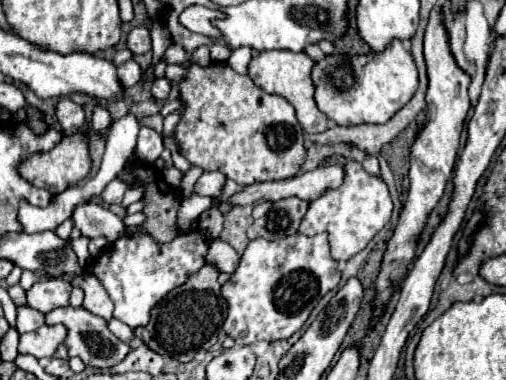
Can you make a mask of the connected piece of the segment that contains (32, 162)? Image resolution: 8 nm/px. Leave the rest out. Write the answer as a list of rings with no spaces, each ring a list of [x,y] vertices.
[[[71,134],[71,136],[63,136],[59,144],[55,144],[51,150],[47,152],[37,152],[31,154],[29,158],[21,160],[17,166],[17,172],[31,182],[37,188],[45,188],[53,194],[63,192],[67,186],[79,182],[81,178],[87,176],[91,168],[91,160],[89,160],[89,148],[87,148],[87,140],[83,134]]]

